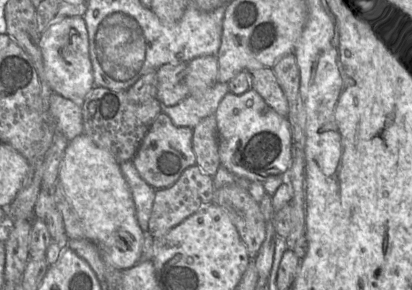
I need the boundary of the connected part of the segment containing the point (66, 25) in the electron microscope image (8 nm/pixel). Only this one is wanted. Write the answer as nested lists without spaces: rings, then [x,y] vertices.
[[[83,16],[65,17],[53,22],[41,34],[40,48],[43,55],[45,76],[53,91],[74,102],[83,102],[94,85],[89,55],[89,38]]]

